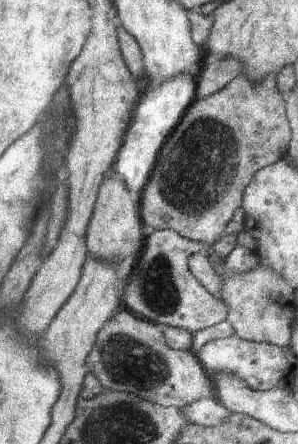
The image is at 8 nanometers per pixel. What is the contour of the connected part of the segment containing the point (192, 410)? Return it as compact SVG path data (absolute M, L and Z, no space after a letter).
M214 396L195 400L180 410L188 423L203 427L218 426L232 413Z

